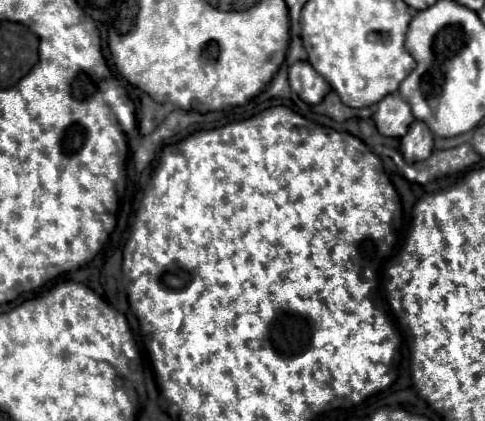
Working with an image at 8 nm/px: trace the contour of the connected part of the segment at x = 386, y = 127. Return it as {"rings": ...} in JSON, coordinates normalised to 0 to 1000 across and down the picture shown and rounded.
{"rings":[[[806,221],[773,249],[769,287],[777,311],[794,325],[831,325],[843,297],[856,287],[843,245],[823,226]]]}

